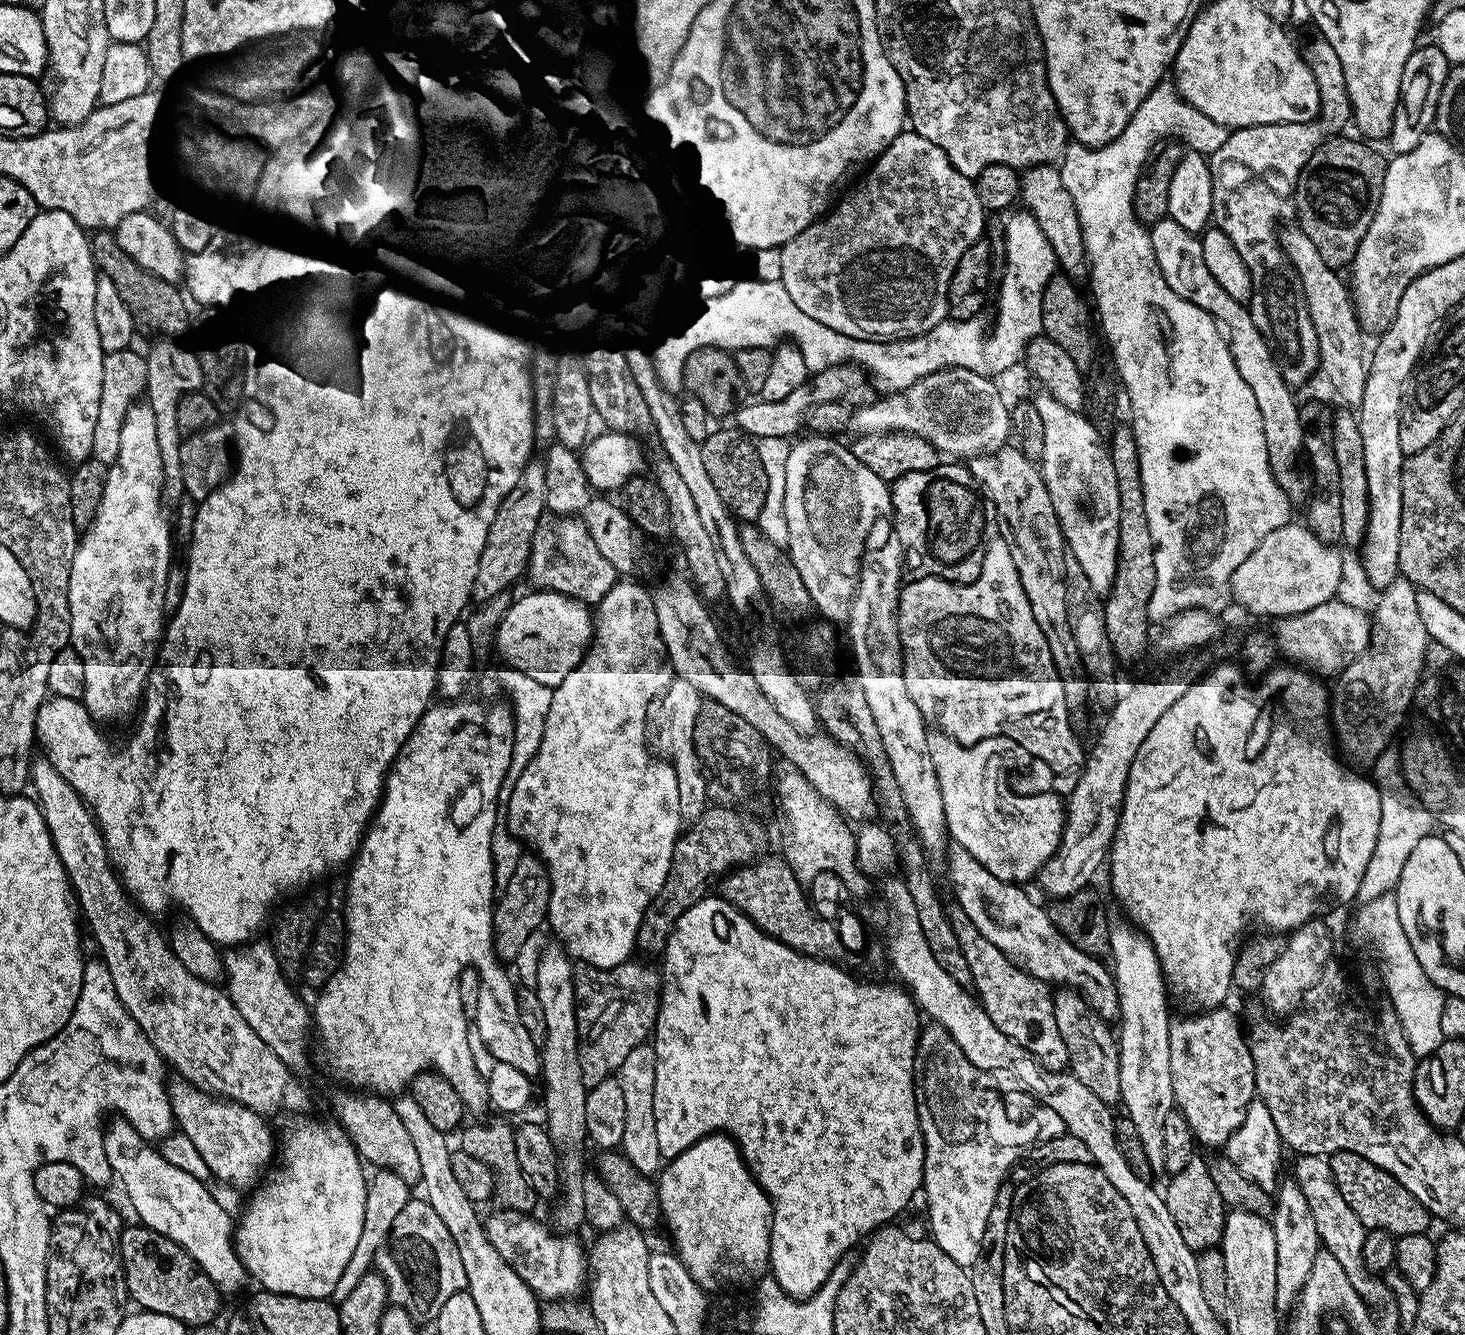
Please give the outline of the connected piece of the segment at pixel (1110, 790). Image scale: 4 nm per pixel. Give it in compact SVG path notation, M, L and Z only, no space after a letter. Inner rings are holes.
M1160 676L1157 680L1144 680L1141 684L1136 684L1128 693L1126 691L1119 697L1119 700L1116 704L1116 707L1107 713L1106 718L1108 721L1104 724L1104 729L1100 732L1100 737L1096 740L1096 745L1093 746L1092 752L1087 753L1085 762L1084 762L1084 771L1081 772L1080 777L1078 778L1078 786L1074 786L1072 792L1067 793L1066 796L1066 819L1064 821L1064 832L1060 835L1060 845L1058 850L1053 854L1049 860L1047 860L1043 866L1041 866L1038 873L1038 881L1040 880L1040 888L1042 891L1048 895L1048 898L1055 898L1061 900L1067 896L1073 896L1075 892L1085 891L1089 887L1088 884L1092 880L1092 875L1099 870L1100 867L1105 867L1106 861L1110 856L1110 849L1112 846L1112 840L1116 837L1116 827L1120 825L1120 811L1124 805L1124 791L1128 785L1128 775L1130 774L1130 766L1134 762L1134 754L1138 754L1138 746L1142 746L1142 742L1146 742L1146 734L1150 734L1150 730L1154 730L1154 722L1158 722L1158 718L1162 718L1162 714L1166 714L1166 710L1170 710L1170 706L1174 706L1174 702L1178 702L1178 698L1182 698L1184 689L1186 687L1185 681L1180 680L1171 680L1168 676Z

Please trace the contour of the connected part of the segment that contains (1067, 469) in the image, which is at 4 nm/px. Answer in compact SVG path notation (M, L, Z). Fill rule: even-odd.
M1040 390L1037 393L1034 401L1046 434L1045 452L1041 454L1039 463L1042 465L1050 501L1054 502L1054 514L1058 514L1064 543L1071 559L1078 562L1090 586L1094 586L1098 593L1107 594L1112 591L1118 562L1118 478L1114 478L1114 462L1105 441L1087 415L1066 410L1066 406L1062 406L1062 402L1058 402L1049 392Z

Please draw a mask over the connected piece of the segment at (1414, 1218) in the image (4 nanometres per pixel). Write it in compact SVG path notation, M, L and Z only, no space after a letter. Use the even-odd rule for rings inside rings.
M1334 1152L1330 1161L1338 1192L1342 1194L1346 1205L1354 1210L1354 1214L1363 1222L1366 1229L1384 1228L1397 1238L1410 1234L1425 1234L1429 1231L1428 1207L1418 1202L1418 1198L1414 1198L1414 1194L1410 1194L1410 1190L1406 1190L1406 1186L1402 1186L1398 1178L1394 1178L1386 1170L1374 1166L1374 1162L1353 1152Z

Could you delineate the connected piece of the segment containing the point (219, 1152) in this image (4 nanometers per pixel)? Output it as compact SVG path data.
M175 1079L169 1081L168 1097L177 1129L192 1141L215 1179L238 1190L253 1189L276 1156L276 1137L266 1124L267 1119L240 1103L212 1095L186 1079Z

